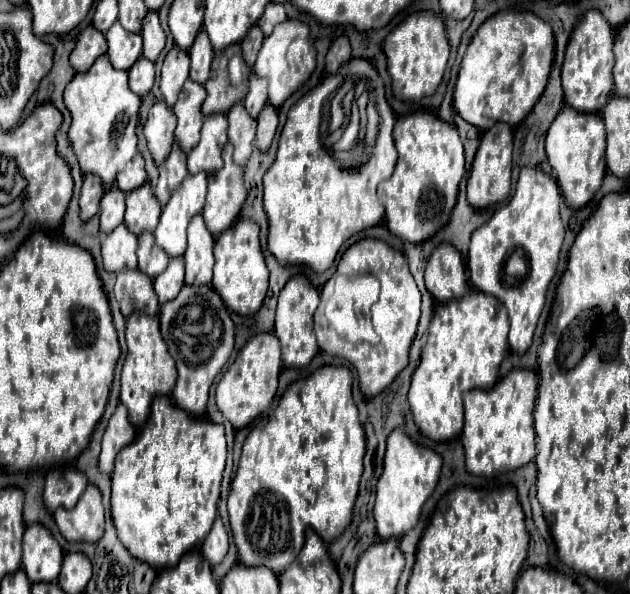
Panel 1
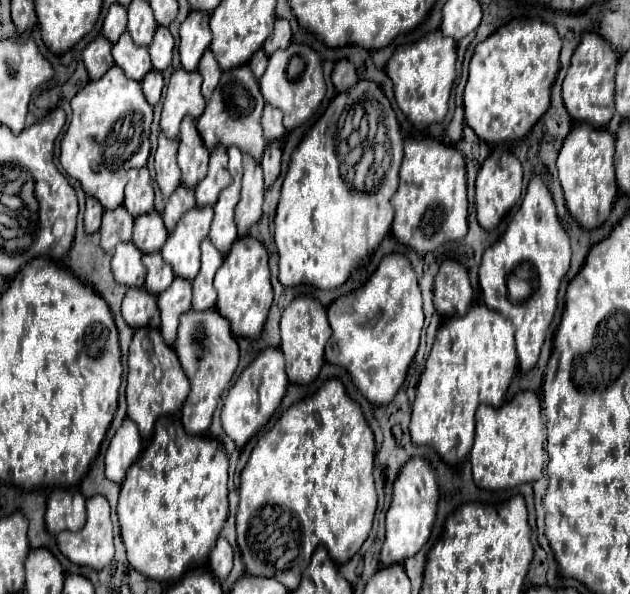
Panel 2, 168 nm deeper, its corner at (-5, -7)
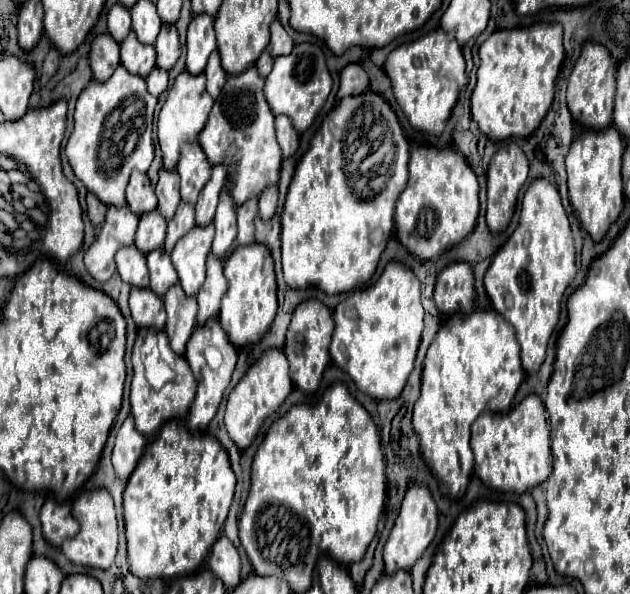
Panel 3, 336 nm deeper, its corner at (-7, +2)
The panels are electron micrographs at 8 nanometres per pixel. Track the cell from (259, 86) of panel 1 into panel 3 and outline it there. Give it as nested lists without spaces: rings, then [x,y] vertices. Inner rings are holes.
[[[279,114],[275,116],[275,130],[277,130],[277,142],[283,150],[283,156],[291,156],[299,148],[299,134],[291,124],[291,118]]]

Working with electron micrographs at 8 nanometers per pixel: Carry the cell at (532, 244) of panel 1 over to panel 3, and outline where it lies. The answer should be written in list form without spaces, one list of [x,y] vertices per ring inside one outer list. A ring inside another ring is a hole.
[[[537,178],[531,182],[523,196],[523,206],[521,206],[521,216],[519,216],[519,226],[515,232],[509,236],[509,240],[493,254],[491,266],[485,274],[485,290],[489,294],[489,300],[493,308],[515,328],[517,332],[517,342],[521,346],[521,360],[525,372],[537,372],[545,360],[545,350],[549,336],[559,322],[559,304],[563,298],[565,288],[573,282],[575,278],[575,244],[573,244],[573,234],[571,226],[565,214],[565,208],[561,204],[557,188],[547,180],[547,178]]]

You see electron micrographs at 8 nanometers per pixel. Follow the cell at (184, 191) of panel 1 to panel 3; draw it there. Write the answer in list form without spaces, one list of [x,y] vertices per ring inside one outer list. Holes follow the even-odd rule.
[[[209,222],[207,226],[195,226],[175,244],[171,252],[171,260],[179,274],[179,282],[187,294],[197,294],[205,280],[205,258],[211,250],[213,236],[213,222]]]

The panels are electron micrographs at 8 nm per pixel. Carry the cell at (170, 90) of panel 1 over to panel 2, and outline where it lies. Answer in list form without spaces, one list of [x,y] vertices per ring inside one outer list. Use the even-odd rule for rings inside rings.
[[[177,69],[169,81],[163,113],[161,113],[161,131],[167,139],[177,139],[179,125],[185,115],[199,119],[205,111],[205,99],[201,95],[201,75],[197,71]]]

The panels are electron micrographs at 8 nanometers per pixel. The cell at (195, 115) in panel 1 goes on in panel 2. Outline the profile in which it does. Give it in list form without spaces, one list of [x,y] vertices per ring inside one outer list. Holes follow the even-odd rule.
[[[187,117],[181,123],[181,135],[179,135],[179,153],[177,153],[177,163],[183,171],[181,183],[187,189],[195,189],[197,183],[207,175],[207,163],[209,163],[209,151],[205,149],[195,121]]]

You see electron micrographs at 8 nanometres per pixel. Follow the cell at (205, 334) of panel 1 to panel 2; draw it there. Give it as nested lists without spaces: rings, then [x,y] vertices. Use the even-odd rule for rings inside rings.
[[[193,309],[187,311],[181,317],[179,337],[175,341],[175,353],[191,383],[191,393],[181,409],[183,427],[185,431],[189,431],[189,435],[205,435],[211,425],[217,401],[225,391],[225,387],[229,385],[239,361],[239,347],[229,331],[229,321],[221,317],[217,311],[205,311],[205,313]]]

